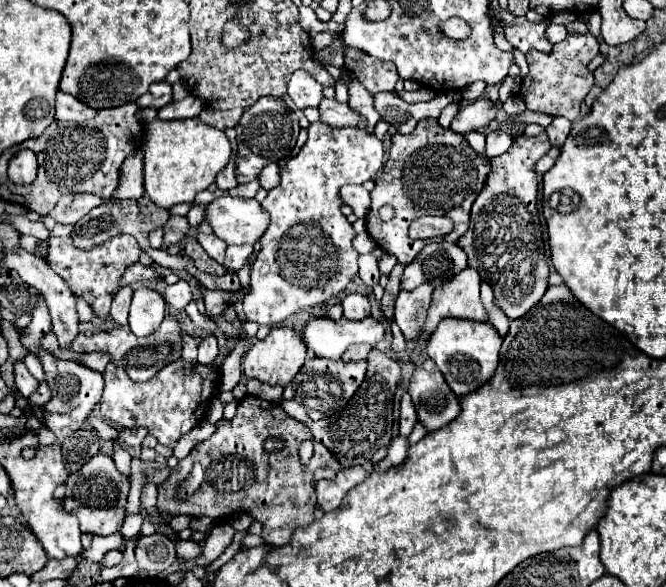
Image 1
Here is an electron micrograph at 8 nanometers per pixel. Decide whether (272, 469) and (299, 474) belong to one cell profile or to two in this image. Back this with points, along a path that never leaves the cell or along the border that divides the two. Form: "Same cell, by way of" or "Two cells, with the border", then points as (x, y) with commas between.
Same cell, by way of (275, 481)

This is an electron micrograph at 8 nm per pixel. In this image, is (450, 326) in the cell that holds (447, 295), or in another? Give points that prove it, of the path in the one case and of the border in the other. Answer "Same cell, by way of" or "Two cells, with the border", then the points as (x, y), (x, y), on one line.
Two cells, with the border (426, 344), (429, 335), (437, 328), (439, 321), (445, 317), (458, 317), (459, 319), (488, 322)

